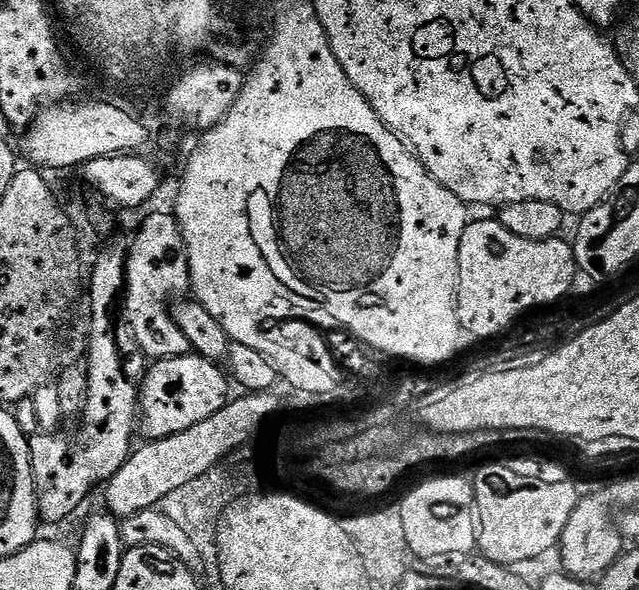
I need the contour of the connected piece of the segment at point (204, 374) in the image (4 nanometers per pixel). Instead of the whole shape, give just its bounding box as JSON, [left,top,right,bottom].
[137,353,229,440]

